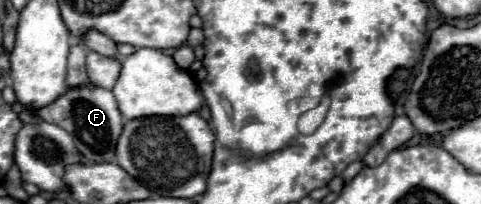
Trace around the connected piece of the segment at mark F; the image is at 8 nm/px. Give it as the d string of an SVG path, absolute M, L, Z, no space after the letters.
M86 84L82 90L68 90L50 106L38 110L38 116L46 122L62 126L72 138L80 154L90 162L114 162L116 160L116 140L122 132L122 114L118 110L116 98L110 90Z

